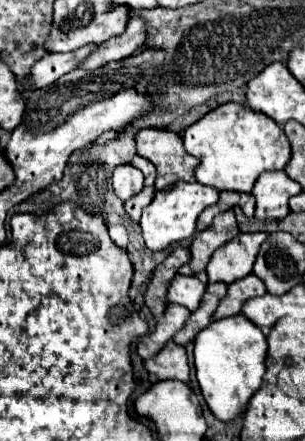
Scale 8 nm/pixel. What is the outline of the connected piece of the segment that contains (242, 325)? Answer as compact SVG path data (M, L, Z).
M243 314L233 318L215 320L207 330L195 336L195 368L203 398L215 418L221 422L233 422L245 412L249 398L261 388L267 358L265 334L253 326Z

